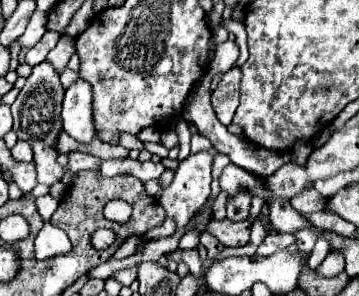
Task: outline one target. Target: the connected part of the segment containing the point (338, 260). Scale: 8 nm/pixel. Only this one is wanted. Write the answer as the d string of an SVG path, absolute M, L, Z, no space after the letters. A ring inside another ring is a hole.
M329 252L329 256L323 260L323 276L335 276L343 270L343 256L339 252Z

